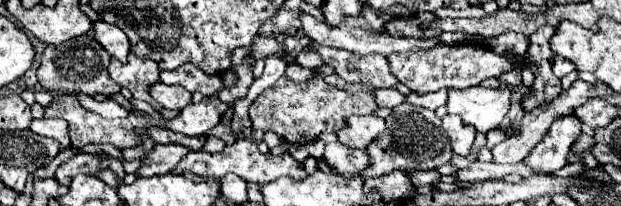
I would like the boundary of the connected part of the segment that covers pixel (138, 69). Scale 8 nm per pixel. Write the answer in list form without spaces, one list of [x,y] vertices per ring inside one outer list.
[[[128,54],[128,60],[126,62],[120,62],[116,58],[110,60],[108,64],[108,74],[110,78],[118,84],[118,86],[124,86],[132,92],[134,98],[148,102],[157,111],[161,110],[163,106],[158,104],[155,100],[150,98],[148,94],[148,88],[158,82],[158,74],[160,74],[160,68],[156,62],[152,62],[150,58],[138,58],[134,54]]]

